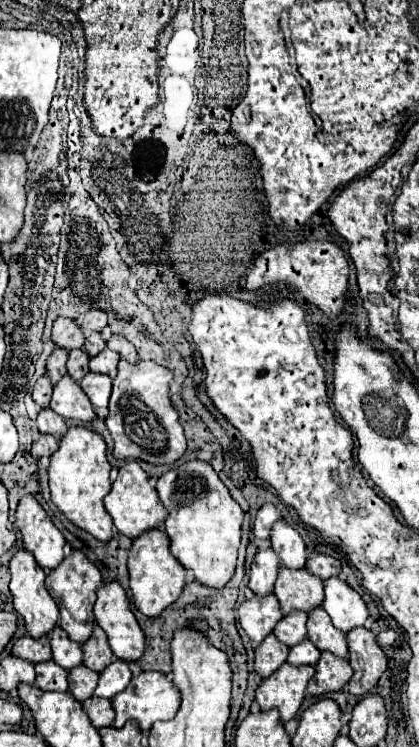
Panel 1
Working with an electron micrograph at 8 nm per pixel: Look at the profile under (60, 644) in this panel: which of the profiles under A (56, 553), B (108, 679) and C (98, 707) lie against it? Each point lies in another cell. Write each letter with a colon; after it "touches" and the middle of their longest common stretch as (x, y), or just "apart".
A: apart
B: apart
C: apart

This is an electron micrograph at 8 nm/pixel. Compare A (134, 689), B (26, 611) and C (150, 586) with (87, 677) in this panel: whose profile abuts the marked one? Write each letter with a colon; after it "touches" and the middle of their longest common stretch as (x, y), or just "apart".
A: apart
B: apart
C: apart

